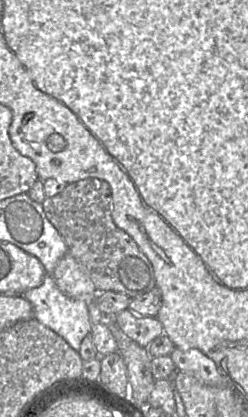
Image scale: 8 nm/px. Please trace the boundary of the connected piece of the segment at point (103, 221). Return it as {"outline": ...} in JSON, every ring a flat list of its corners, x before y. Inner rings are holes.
{"outline":[[86,178,66,185,63,191,42,202,47,219,63,237,68,252,88,272,97,292,114,291,133,298,149,292,156,286,156,278,149,259,139,249,134,239,119,228,112,218,110,185,98,178]]}

